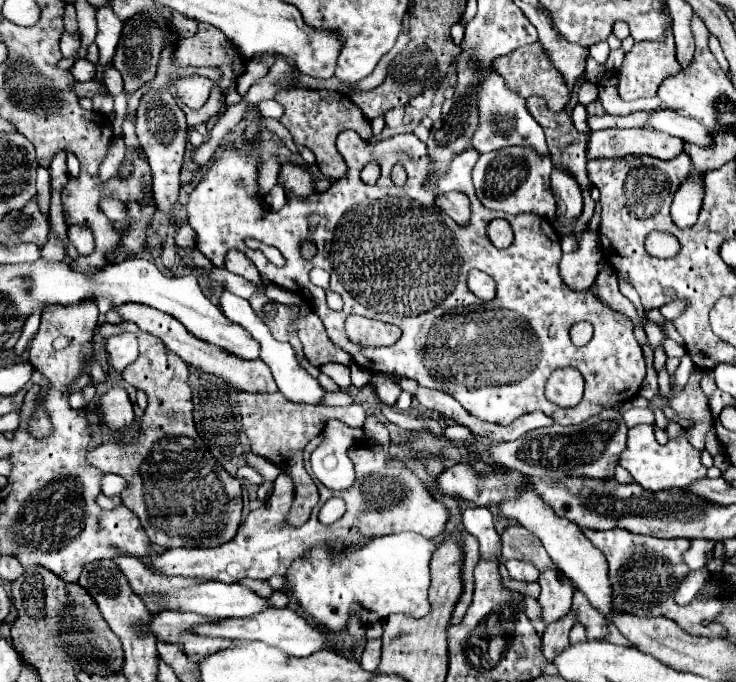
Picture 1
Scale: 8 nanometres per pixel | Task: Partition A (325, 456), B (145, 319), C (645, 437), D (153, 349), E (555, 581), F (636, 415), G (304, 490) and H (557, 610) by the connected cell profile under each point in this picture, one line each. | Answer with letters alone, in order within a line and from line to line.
A
B
C
D
E H
F
G

